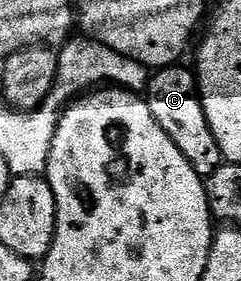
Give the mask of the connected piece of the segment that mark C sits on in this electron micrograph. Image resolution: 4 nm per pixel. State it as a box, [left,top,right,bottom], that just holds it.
[146,66,225,178]

